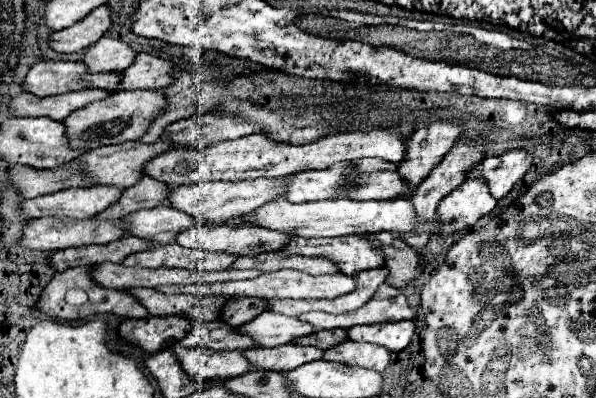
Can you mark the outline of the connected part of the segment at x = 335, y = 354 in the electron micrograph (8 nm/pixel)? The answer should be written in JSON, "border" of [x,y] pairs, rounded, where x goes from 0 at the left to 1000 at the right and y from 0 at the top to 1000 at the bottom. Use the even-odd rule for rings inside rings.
{"border":[[[579,857],[565,872],[555,872],[542,892],[545,907],[569,907],[579,917],[612,922],[626,932],[643,932],[653,917],[653,882],[639,867],[619,867],[619,862],[592,862]]]}

